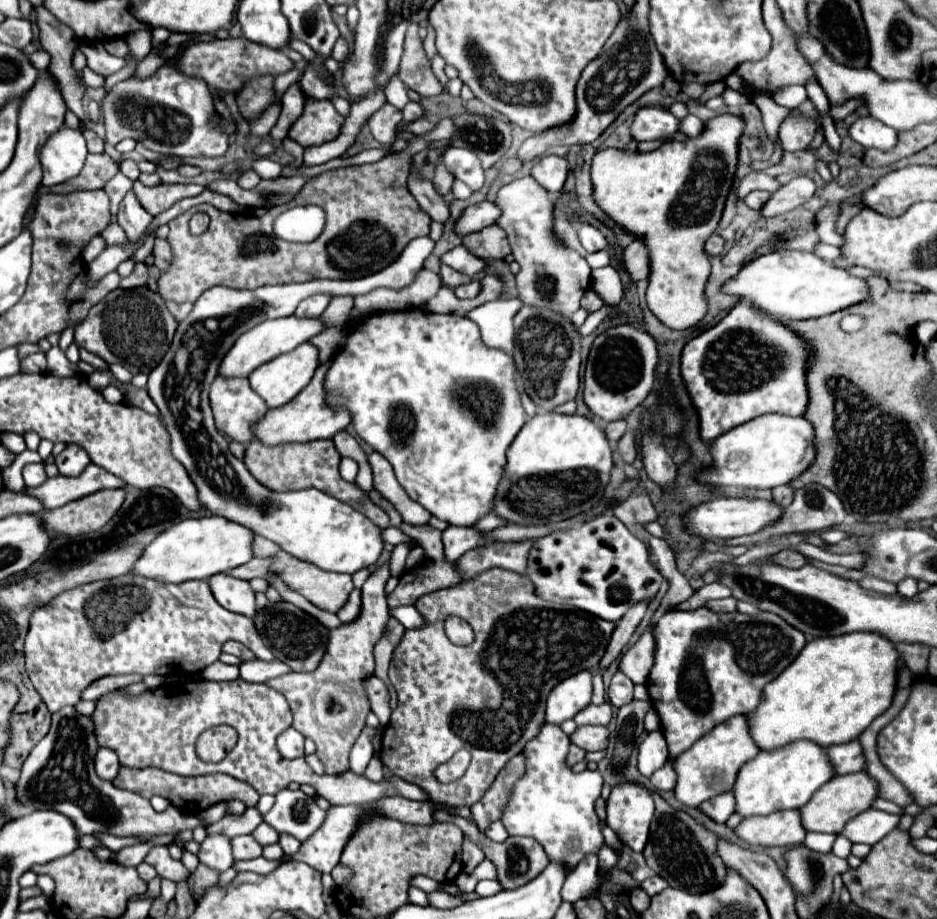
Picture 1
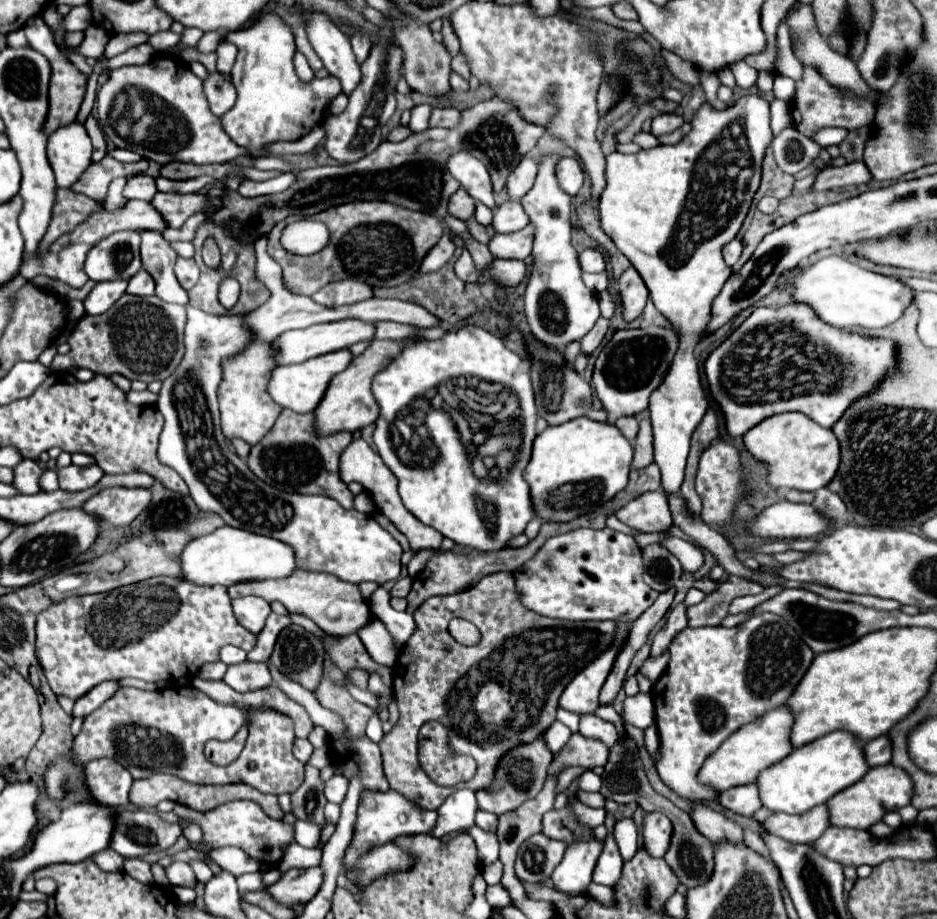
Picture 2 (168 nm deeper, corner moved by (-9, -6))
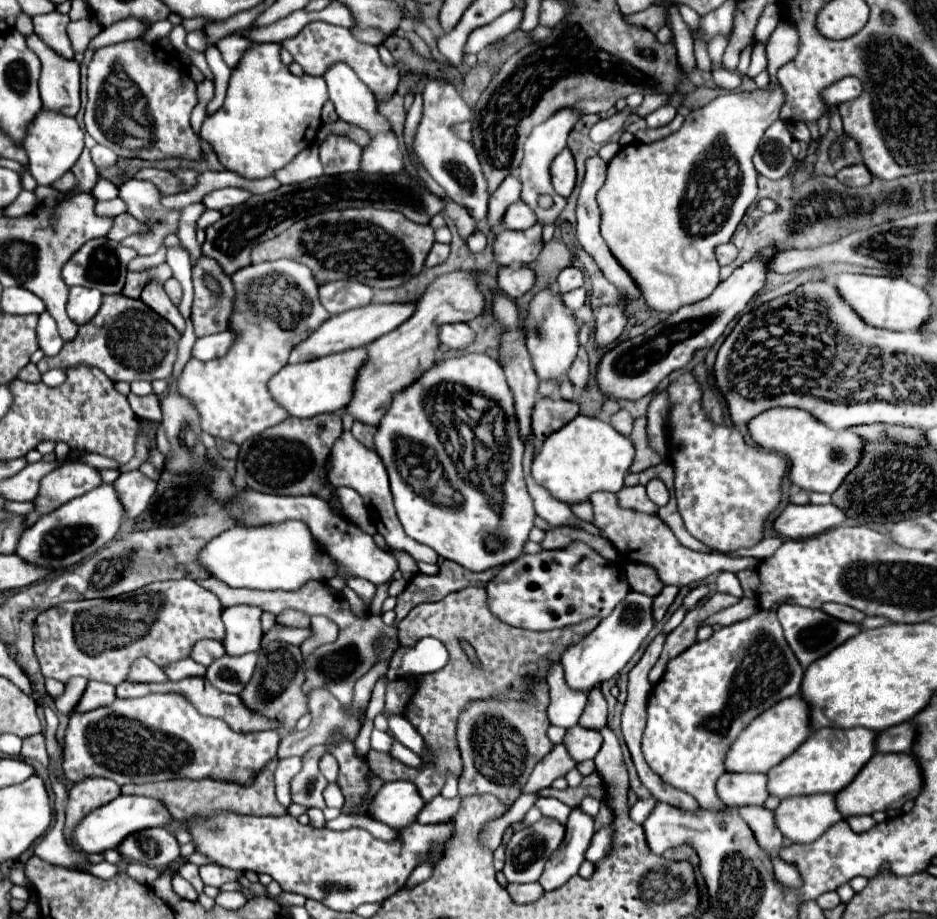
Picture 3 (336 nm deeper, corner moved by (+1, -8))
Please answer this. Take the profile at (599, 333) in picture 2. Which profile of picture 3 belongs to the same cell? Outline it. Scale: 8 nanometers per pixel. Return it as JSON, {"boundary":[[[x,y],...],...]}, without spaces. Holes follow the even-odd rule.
{"boundary":[[[580,346],[576,362],[572,362],[572,366],[570,366],[568,378],[576,388],[584,388],[588,376],[590,376],[590,372],[588,372],[588,354],[586,354],[586,348]]]}

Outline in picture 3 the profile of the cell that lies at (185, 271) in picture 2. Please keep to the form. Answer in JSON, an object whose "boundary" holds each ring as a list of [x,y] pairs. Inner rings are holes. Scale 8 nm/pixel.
{"boundary":[[[168,278],[168,282],[164,282],[164,290],[170,296],[170,300],[178,306],[180,300],[182,300],[182,286],[180,286],[180,282],[176,278]]]}

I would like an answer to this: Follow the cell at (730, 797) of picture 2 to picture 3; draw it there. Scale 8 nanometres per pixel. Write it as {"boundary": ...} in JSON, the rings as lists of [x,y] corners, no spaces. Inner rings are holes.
{"boundary":[[[722,774],[716,782],[718,796],[732,808],[762,806],[768,798],[766,774]]]}

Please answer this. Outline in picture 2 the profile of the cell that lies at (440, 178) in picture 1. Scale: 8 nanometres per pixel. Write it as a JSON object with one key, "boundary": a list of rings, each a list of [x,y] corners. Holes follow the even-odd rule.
{"boundary":[[[462,188],[450,198],[450,204],[448,204],[450,216],[460,218],[460,220],[468,220],[474,216],[474,210],[476,210],[476,200],[470,198],[470,194],[464,192]]]}

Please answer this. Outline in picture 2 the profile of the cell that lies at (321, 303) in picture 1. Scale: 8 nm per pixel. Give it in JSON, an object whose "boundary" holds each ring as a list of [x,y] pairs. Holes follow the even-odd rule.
{"boundary":[[[338,280],[330,282],[316,294],[312,294],[312,300],[322,306],[342,306],[342,304],[356,304],[362,300],[372,298],[372,286],[358,280]]]}

